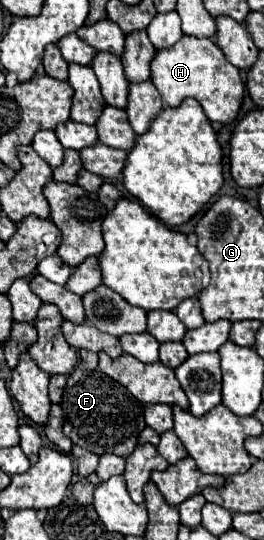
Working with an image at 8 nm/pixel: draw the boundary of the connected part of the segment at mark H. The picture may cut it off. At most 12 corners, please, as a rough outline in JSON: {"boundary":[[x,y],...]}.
{"boundary":[[210,38],[158,50],[166,106],[196,98],[212,122],[236,120],[244,80]]}

